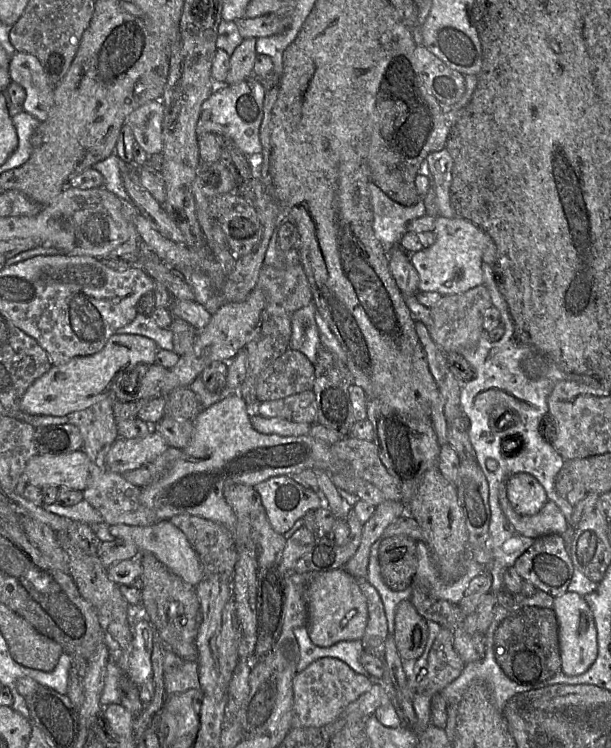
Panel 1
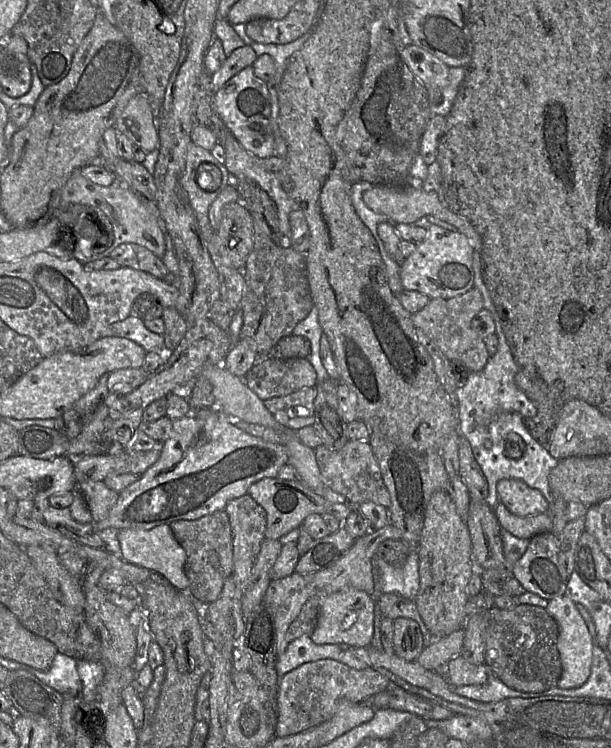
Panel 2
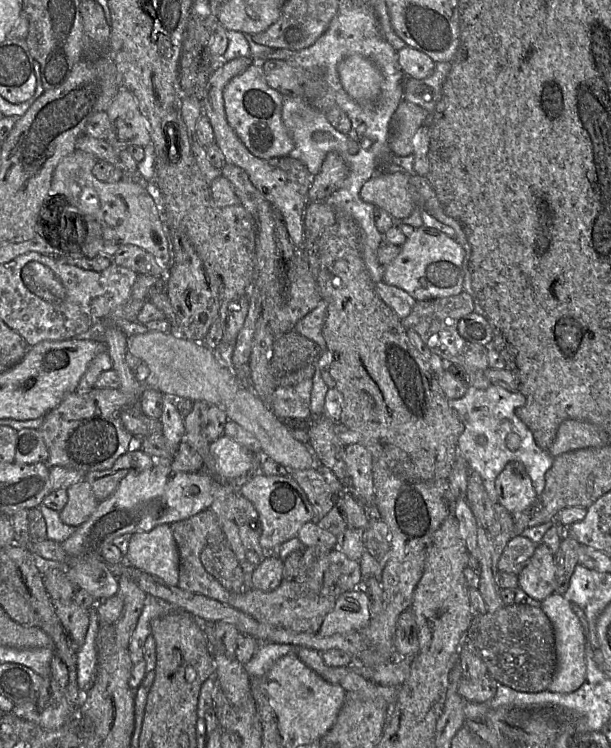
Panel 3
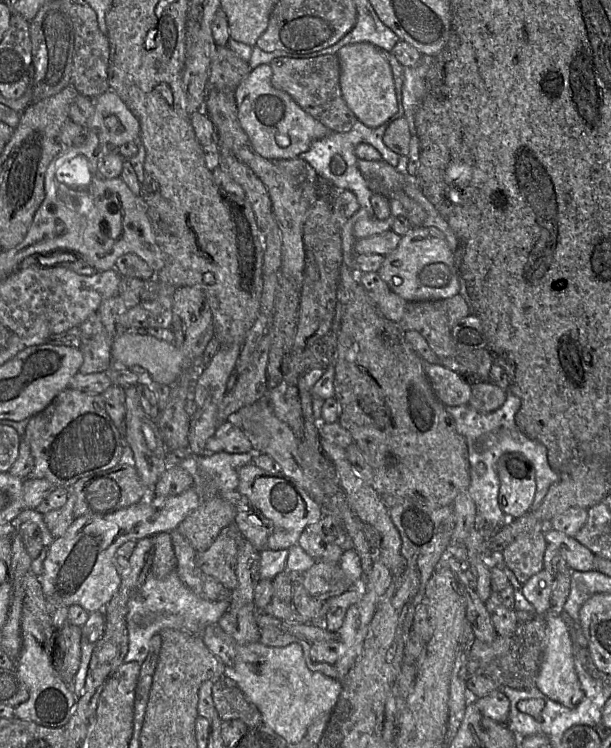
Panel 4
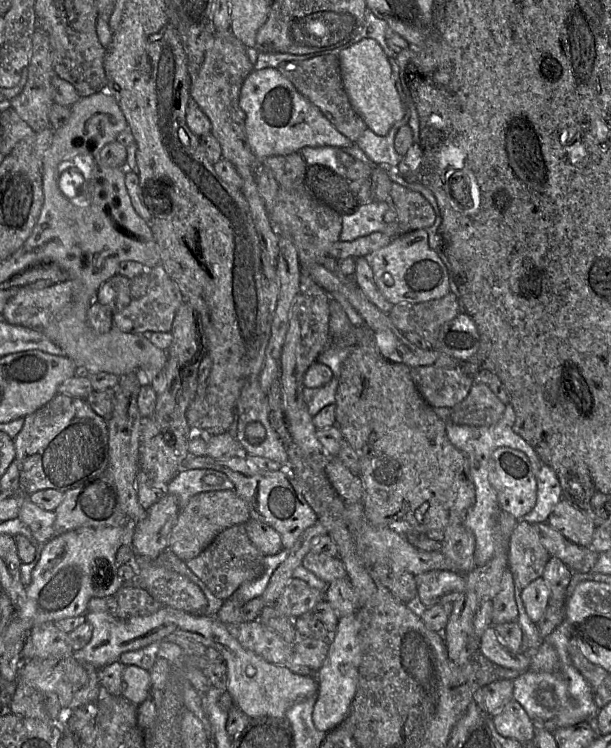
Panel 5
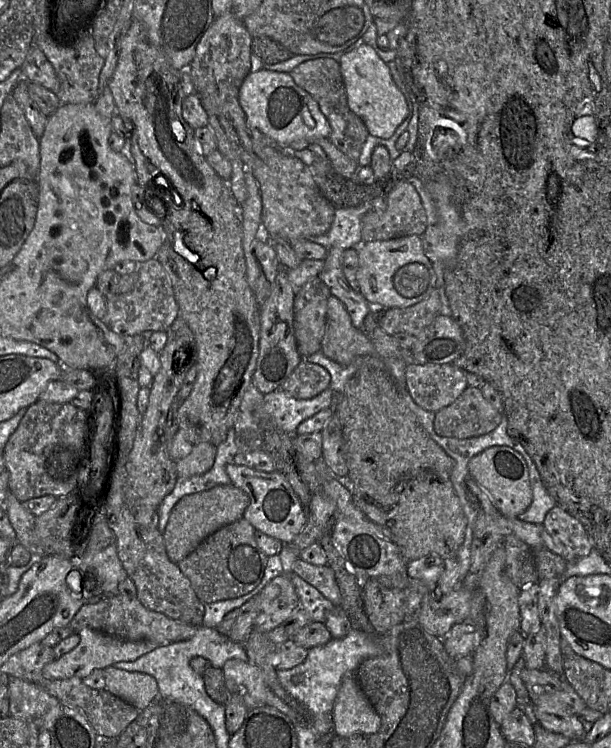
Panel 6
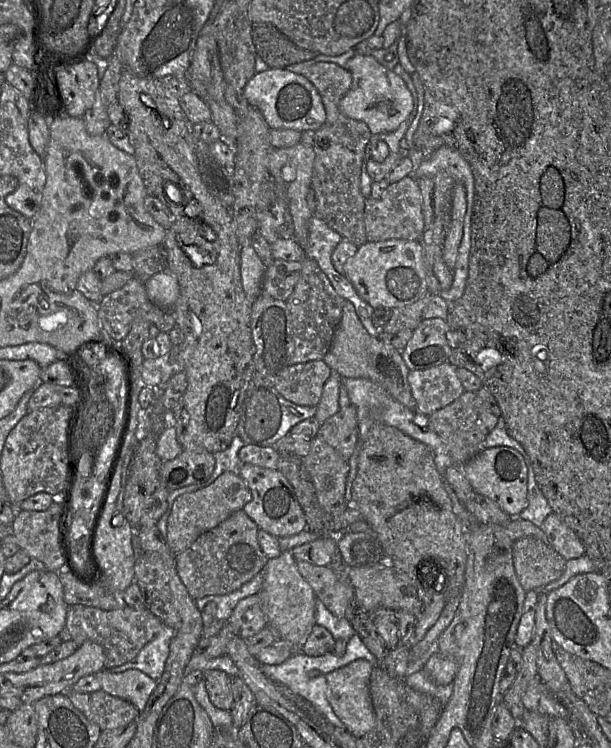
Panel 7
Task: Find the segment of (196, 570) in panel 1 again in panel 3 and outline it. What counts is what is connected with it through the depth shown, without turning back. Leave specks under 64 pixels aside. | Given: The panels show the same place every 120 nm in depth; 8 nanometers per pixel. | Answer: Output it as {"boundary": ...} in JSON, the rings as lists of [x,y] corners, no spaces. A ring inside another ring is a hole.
{"boundary":[[[168,524],[147,532],[131,534],[124,562],[168,585],[177,586],[179,580],[179,552]]]}

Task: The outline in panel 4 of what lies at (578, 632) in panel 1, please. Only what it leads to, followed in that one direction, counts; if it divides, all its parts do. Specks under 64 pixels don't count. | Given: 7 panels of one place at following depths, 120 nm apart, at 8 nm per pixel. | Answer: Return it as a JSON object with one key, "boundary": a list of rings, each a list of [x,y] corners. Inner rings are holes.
{"boundary":[[[546,616],[546,622],[544,656],[536,686],[553,701],[574,709],[583,698],[583,691],[574,666],[575,657],[569,628],[561,616]]]}

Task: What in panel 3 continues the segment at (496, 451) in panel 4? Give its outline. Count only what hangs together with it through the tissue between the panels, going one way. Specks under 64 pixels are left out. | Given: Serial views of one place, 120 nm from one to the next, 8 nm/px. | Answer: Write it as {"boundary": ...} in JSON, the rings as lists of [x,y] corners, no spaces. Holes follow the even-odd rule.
{"boundary":[[[494,384],[484,390],[468,385],[463,397],[449,399],[448,403],[457,412],[462,423],[462,433],[458,440],[459,456],[464,459],[469,470],[480,475],[491,501],[498,502],[495,480],[510,461],[519,461],[524,465],[535,493],[537,496],[542,494],[545,487],[545,475],[551,468],[554,457],[535,443],[530,429],[516,416],[515,410],[526,403],[526,398],[522,393],[509,391]],[[480,435],[486,438],[485,445],[477,443]]]}

